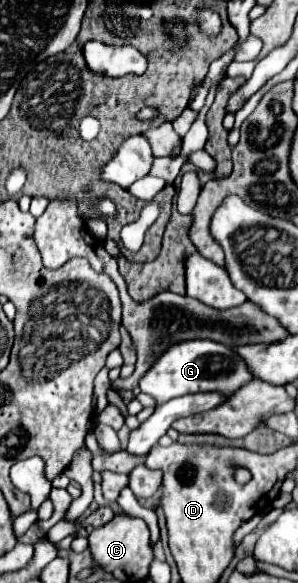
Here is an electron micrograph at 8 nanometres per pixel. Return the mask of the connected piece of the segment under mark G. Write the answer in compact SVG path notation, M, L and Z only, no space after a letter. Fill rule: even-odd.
M194 339L194 341L182 341L178 345L170 345L170 349L166 349L162 357L154 361L150 371L144 373L144 377L140 379L140 389L142 393L152 395L158 401L158 405L162 405L174 397L188 393L220 391L232 395L236 389L240 389L250 381L252 381L250 371L246 369L244 361L234 353L232 347L208 339Z

